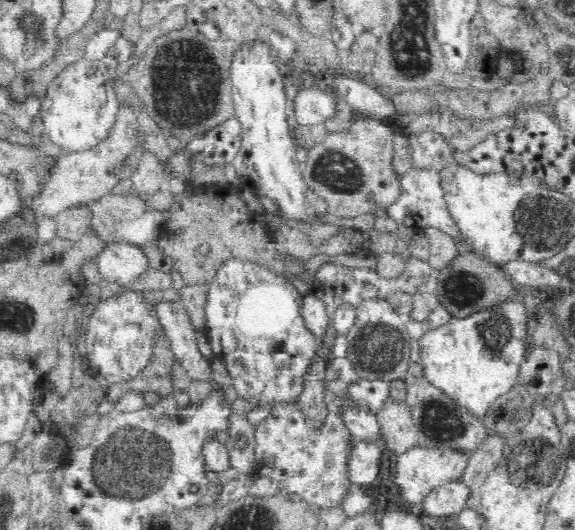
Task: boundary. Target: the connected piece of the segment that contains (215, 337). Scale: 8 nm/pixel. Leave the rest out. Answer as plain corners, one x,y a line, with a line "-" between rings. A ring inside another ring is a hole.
230,258
218,268
214,280
206,287
203,314
207,342
213,356
224,360
237,398
244,398
257,409
262,406
274,409
281,403
296,404
304,392
306,374
310,372
314,360
319,358
322,338
314,335
304,323
301,313
304,296
290,282
288,273
276,274
256,262

